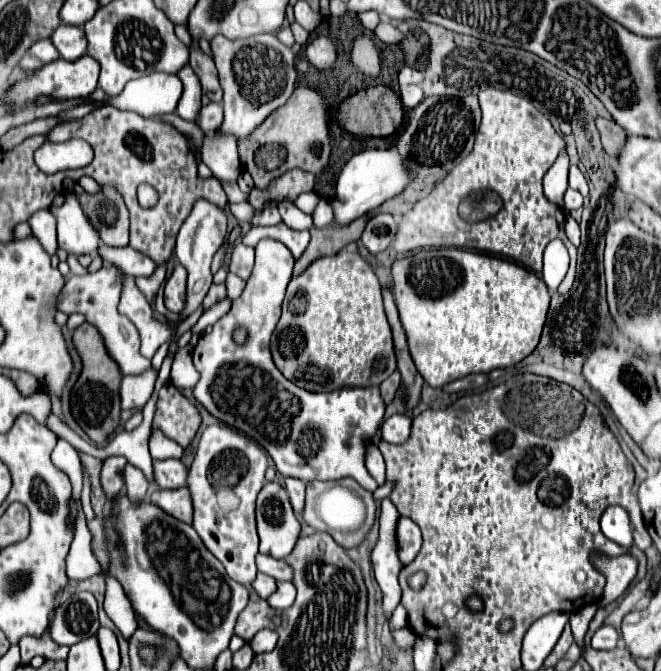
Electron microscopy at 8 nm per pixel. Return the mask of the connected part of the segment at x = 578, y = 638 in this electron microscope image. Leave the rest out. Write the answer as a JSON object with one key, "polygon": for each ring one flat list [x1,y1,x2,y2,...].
{"polygon":[[596,603,587,604,578,611,570,614,569,624,574,635,574,640,580,648,583,648,585,645,584,636,597,608]]}

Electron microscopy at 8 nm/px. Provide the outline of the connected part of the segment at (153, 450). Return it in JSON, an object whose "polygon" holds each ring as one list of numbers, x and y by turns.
{"polygon":[[154,431,154,433,150,435,149,451,152,459,156,459,156,461,168,459,168,457,178,457,178,459,182,459,182,455,184,455,184,449,182,449,176,441,166,439,160,431]]}

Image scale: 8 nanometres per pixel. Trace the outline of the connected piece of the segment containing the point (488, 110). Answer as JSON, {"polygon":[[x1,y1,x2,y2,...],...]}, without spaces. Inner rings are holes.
{"polygon":[[488,87,478,95,482,107,482,125,476,135,472,153,448,173,448,177,436,185,436,189,418,201,412,213,400,219,400,229,394,241,398,253,408,253,422,247,462,247,474,251,486,251,504,255,534,273,542,271,542,251,556,237,564,241,570,256,568,275,558,287,560,294,570,291,576,277,576,247,564,233,564,215,560,207,550,203,542,191,542,177,556,161,560,149,564,149,562,135,552,123,534,107,528,99,508,91],[486,191,496,191,504,205,498,215,480,221,466,223,458,217,458,205,468,197,482,197]]}

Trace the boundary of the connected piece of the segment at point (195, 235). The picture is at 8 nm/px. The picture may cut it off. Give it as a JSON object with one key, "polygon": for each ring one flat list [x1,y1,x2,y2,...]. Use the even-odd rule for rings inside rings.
{"polygon":[[198,199,192,207,192,213,184,221,184,225,178,233,178,241,176,241,176,257,180,257,180,263,188,271,188,293,186,293,184,317,188,317,194,309,198,309,202,305,202,301,212,285,212,271,210,271,212,257,220,249,220,245,226,241,226,235,228,235,226,209,220,209,218,205,214,205,206,199]]}

